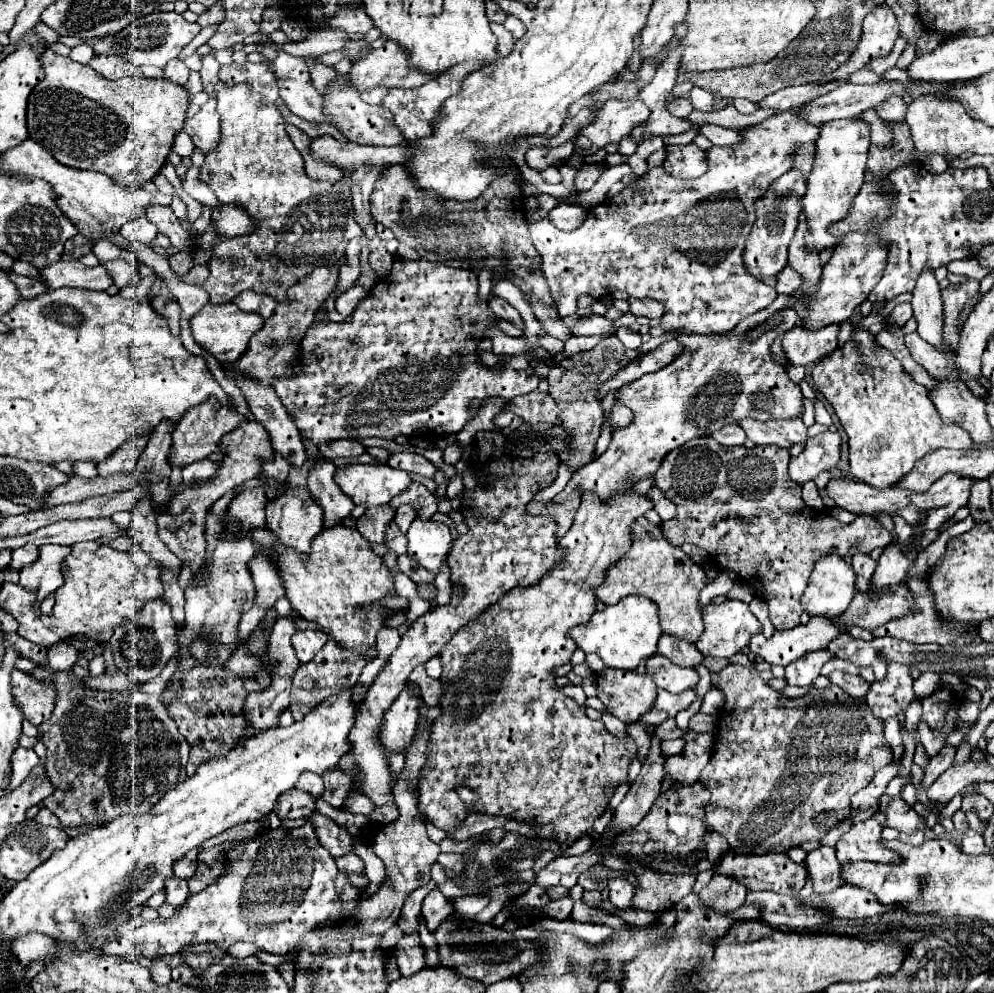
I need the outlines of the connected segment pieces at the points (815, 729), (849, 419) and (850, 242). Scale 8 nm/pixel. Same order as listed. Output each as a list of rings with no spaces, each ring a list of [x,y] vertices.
[[[727,665],[719,673],[717,687],[725,695],[725,705],[715,733],[713,757],[701,772],[699,781],[711,791],[709,803],[715,809],[709,811],[707,803],[707,823],[729,841],[731,851],[757,855],[769,851],[785,853],[805,841],[823,839],[827,831],[815,829],[813,817],[819,811],[829,811],[831,817],[827,829],[831,829],[837,821],[849,815],[851,797],[867,787],[881,767],[893,761],[893,749],[883,737],[883,723],[867,711],[867,705],[845,705],[843,699],[851,697],[841,689],[837,689],[833,699],[827,693],[819,695],[813,689],[803,697],[787,699],[781,693],[771,691],[761,677],[755,677],[741,665]]]
[[[855,331],[853,333],[853,337],[851,337],[851,341],[849,343],[845,343],[843,347],[839,347],[839,349],[835,349],[833,351],[833,355],[829,355],[827,359],[823,359],[821,363],[817,363],[815,367],[813,367],[813,383],[817,385],[817,389],[825,395],[825,399],[831,403],[831,407],[835,409],[835,413],[837,413],[837,417],[839,417],[839,421],[841,421],[841,425],[843,425],[843,429],[845,429],[845,433],[847,433],[847,437],[849,437],[849,465],[851,465],[851,475],[857,479],[857,481],[863,481],[863,483],[867,483],[867,485],[871,485],[871,487],[875,487],[875,489],[887,489],[887,487],[893,487],[895,483],[899,483],[905,475],[907,475],[907,471],[911,471],[913,469],[913,465],[915,465],[915,461],[919,461],[923,455],[927,455],[929,451],[935,451],[935,449],[939,449],[939,447],[953,447],[953,449],[971,449],[973,447],[973,443],[971,443],[971,437],[965,433],[965,431],[959,431],[959,427],[947,427],[941,419],[939,419],[939,413],[935,411],[935,405],[931,403],[931,395],[929,395],[929,391],[923,387],[923,385],[919,385],[919,383],[915,383],[905,371],[903,371],[903,367],[901,367],[901,363],[891,355],[891,351],[887,351],[885,347],[879,347],[875,341],[873,341],[873,335],[869,333],[869,331]]]
[[[851,231],[847,233],[839,245],[835,247],[829,263],[823,267],[819,291],[811,301],[803,301],[803,307],[811,311],[811,315],[803,321],[809,329],[821,329],[831,323],[843,323],[853,315],[853,309],[859,307],[871,289],[879,283],[885,265],[887,265],[889,245],[883,243],[883,237],[877,231]]]

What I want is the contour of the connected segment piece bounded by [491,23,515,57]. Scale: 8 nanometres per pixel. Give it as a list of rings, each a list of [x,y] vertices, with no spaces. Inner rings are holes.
[[[491,23],[491,31],[493,31],[493,35],[497,37],[497,43],[499,43],[499,53],[503,55],[503,57],[507,57],[511,51],[513,51],[513,45],[515,45],[515,39],[513,39],[513,35],[503,27],[503,25],[499,25],[499,23]]]

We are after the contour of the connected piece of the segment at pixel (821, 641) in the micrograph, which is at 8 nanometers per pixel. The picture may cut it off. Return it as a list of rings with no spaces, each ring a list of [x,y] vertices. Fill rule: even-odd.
[[[811,617],[807,625],[797,625],[789,631],[775,631],[769,639],[763,635],[753,635],[749,649],[755,657],[761,657],[769,665],[787,667],[805,653],[827,647],[835,635],[839,635],[839,629],[831,619]]]

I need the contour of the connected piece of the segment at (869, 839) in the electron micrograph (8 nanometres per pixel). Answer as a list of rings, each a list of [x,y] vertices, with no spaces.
[[[879,811],[867,821],[855,823],[835,845],[837,859],[845,861],[875,861],[875,863],[897,863],[899,855],[883,847],[881,839],[883,815]]]

